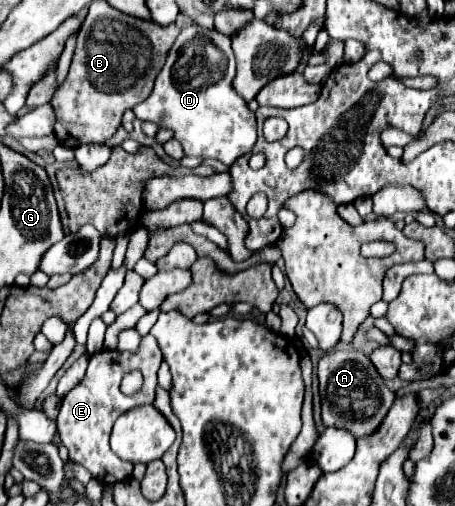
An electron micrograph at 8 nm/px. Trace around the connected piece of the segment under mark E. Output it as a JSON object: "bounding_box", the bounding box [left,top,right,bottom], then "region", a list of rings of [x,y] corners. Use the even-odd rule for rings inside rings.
{"bounding_box":[57,335,161,487],"region":[[[151,335],[143,337],[143,347],[137,353],[127,351],[99,351],[91,355],[87,373],[83,381],[73,387],[63,399],[61,409],[57,417],[57,427],[61,433],[63,445],[69,449],[69,455],[91,471],[91,475],[101,481],[105,487],[111,487],[123,479],[129,479],[133,475],[133,463],[127,463],[119,459],[111,447],[109,447],[109,435],[111,427],[117,421],[117,417],[137,405],[151,405],[155,399],[155,385],[157,385],[157,371],[161,361],[157,361],[157,341]],[[141,369],[145,375],[143,387],[135,395],[121,393],[121,379],[123,375]]]}

